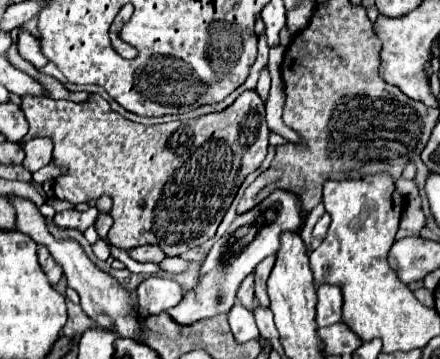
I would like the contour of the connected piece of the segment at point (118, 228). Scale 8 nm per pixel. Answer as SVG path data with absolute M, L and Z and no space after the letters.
M243 92L223 112L157 126L143 126L125 120L113 112L101 96L91 96L91 100L83 104L23 96L23 112L29 122L29 132L23 142L33 136L49 136L55 144L53 162L69 168L69 172L59 176L55 182L55 198L81 204L97 200L101 194L111 196L113 225L107 238L121 250L131 250L141 244L157 244L167 256L179 256L211 240L239 186L261 166L269 146L265 106L257 92Z

